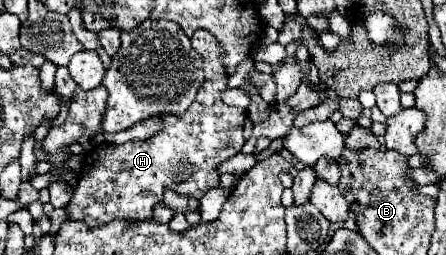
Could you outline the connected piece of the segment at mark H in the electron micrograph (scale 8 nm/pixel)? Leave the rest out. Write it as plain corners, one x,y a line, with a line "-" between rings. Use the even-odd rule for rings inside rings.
197,30
191,38
193,48
203,56
203,72
205,82
199,88
193,104
182,115
159,113
153,117
162,120
162,129
149,140
131,140
125,144
99,144
85,156
85,166
81,170
81,176
75,186
75,196
67,206
67,218
69,220
81,220
91,230
95,226
103,226
115,218
137,222
151,218
151,210
155,204
163,202
163,192
167,188
175,190
177,194
185,198
197,198
201,200
203,194
211,188
219,186
219,164
227,158
233,158
245,144
243,138
243,122
247,118
243,108
227,106
221,102
223,90
227,90
227,76
223,74
221,64
221,50
219,42
215,42
213,34
205,30

